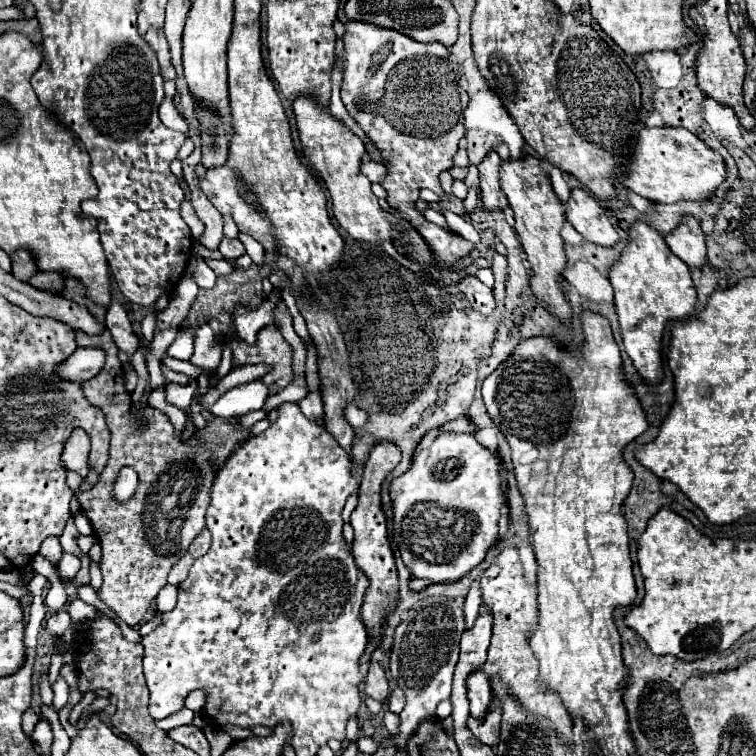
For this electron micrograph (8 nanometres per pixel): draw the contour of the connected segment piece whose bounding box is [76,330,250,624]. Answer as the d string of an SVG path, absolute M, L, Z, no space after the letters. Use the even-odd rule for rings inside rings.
M106 330L100 336L86 336L84 332L76 332L76 342L78 346L98 346L106 352L106 364L102 368L102 372L98 376L94 376L92 380L84 382L84 394L88 398L90 404L98 406L104 416L106 416L106 424L110 426L110 460L104 468L104 472L100 474L98 484L88 490L82 492L78 496L78 504L80 510L88 516L94 534L102 546L102 560L100 560L100 568L102 568L102 588L98 592L98 598L108 604L126 624L138 624L142 620L142 616L146 614L146 610L150 608L150 604L154 602L158 590L166 584L166 576L170 572L170 568L180 560L180 556L184 556L184 552L188 550L188 546L192 544L192 540L198 536L198 532L204 528L204 514L208 508L208 500L210 500L210 484L214 482L214 476L218 474L218 468L222 468L222 464L226 464L228 456L250 438L250 430L240 428L240 418L232 416L232 418L222 418L222 416L214 416L214 420L206 420L206 428L194 428L192 434L184 440L184 432L176 432L172 422L168 420L166 414L162 414L160 410L146 406L146 410L136 412L134 406L130 404L130 394L124 390L123 364L118 360L118 348L112 342L110 332ZM142 424L146 424L146 432L142 432ZM130 466L136 470L138 474L138 490L134 492L134 496L128 502L114 502L112 498L112 488L114 482L118 478L120 468ZM170 520L182 520L180 526L180 534L178 540L162 540L162 530L166 532L166 524Z

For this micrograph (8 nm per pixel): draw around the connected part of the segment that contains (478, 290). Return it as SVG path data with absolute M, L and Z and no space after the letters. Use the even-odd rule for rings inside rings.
M466 276L460 282L460 292L466 296L466 300L482 314L490 314L494 310L494 296L492 288L484 286L476 276Z

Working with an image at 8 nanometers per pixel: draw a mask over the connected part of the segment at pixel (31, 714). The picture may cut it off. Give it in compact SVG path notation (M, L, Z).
M28 708L24 714L22 715L22 729L27 736L30 736L40 720L40 717L32 710L32 708Z

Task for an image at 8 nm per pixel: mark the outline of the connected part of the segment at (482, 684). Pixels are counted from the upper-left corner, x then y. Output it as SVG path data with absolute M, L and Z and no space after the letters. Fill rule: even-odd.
M478 668L478 672L474 672L470 680L466 680L466 696L470 696L470 714L476 718L484 718L488 704L492 700L492 692L488 676L482 668Z

